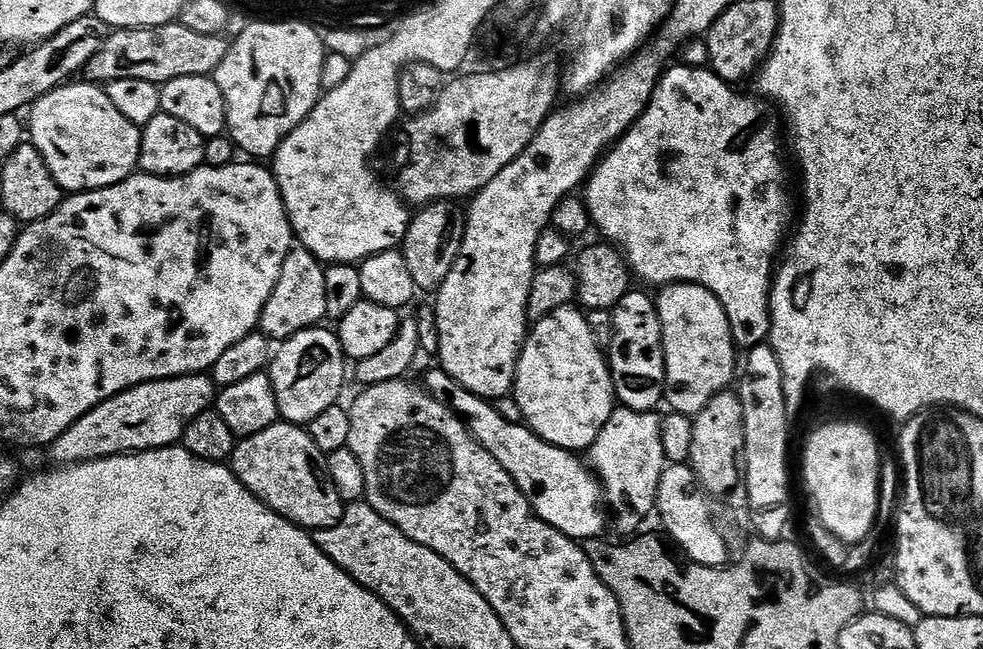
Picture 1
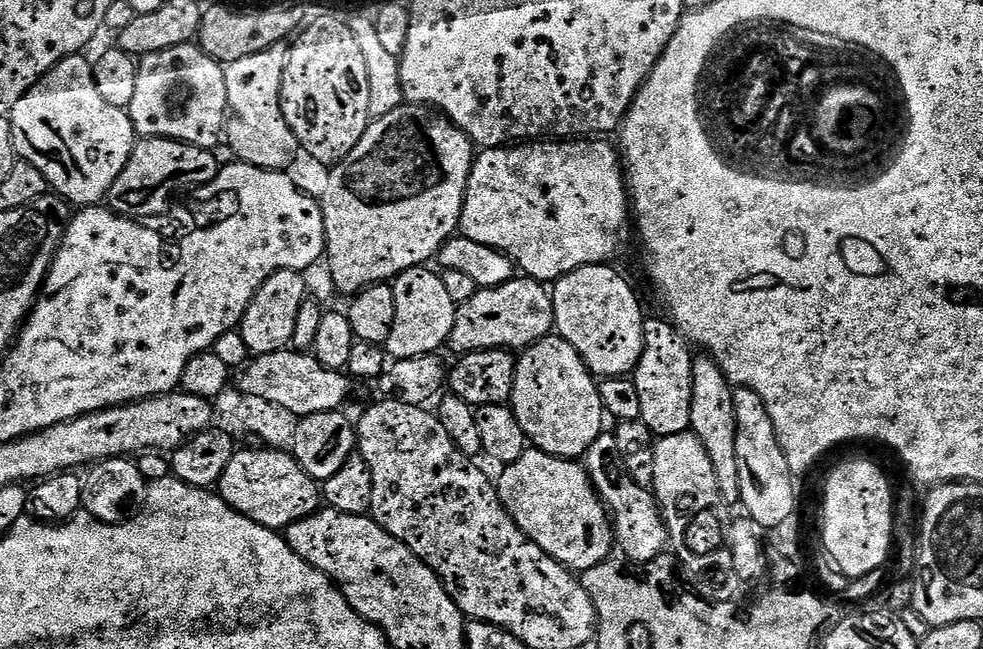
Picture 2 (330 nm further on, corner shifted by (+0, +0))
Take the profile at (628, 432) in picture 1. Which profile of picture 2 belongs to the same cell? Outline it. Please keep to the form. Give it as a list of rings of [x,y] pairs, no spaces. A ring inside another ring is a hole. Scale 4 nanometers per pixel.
[[[527,450],[502,472],[498,491],[504,509],[535,544],[550,554],[550,558],[573,573],[582,574],[613,555],[614,525],[583,463],[539,450]]]

